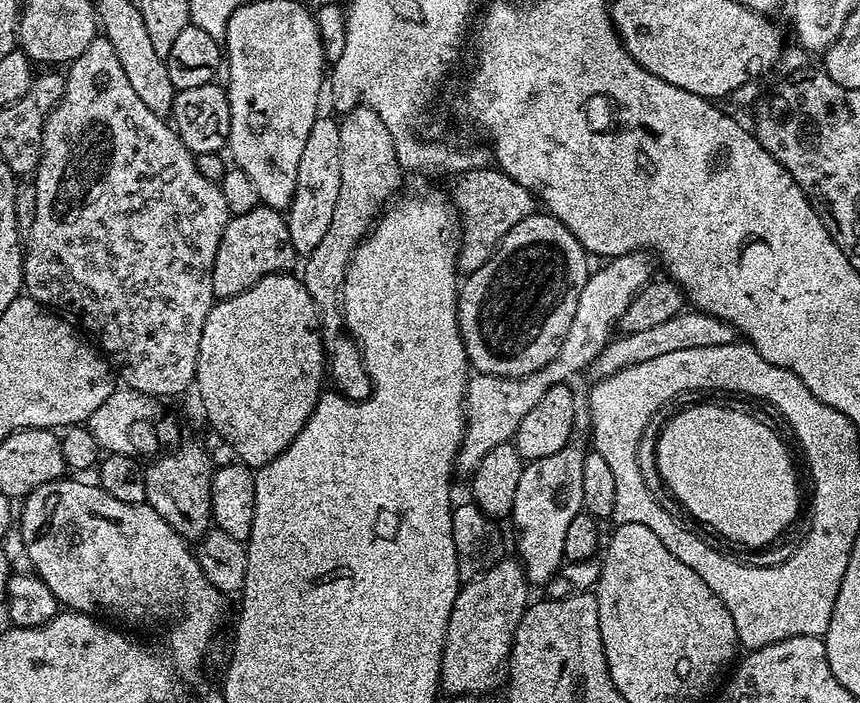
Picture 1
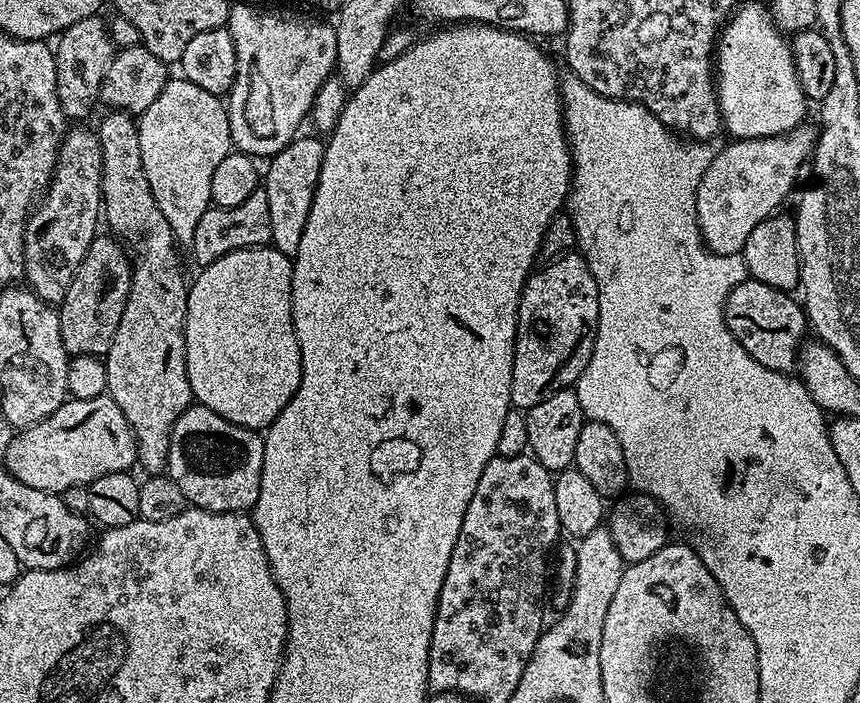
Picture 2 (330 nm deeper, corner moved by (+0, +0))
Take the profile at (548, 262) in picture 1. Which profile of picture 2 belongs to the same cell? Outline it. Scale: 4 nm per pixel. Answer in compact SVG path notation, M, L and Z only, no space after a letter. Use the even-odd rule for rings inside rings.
M565 254L555 257L545 268L537 267L524 284L516 315L516 353L510 386L512 407L527 410L538 406L538 402L550 398L550 394L558 390L572 388L576 379L582 374L582 370L586 370L586 362L590 362L597 326L598 286L583 256Z

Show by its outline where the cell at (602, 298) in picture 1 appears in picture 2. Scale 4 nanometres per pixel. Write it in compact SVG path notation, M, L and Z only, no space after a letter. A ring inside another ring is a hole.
M805 122L793 132L781 136L733 139L725 143L710 162L706 174L698 182L696 217L704 247L714 254L738 256L746 242L763 220L777 211L776 208L792 192L800 167L809 163L816 147L817 129Z

